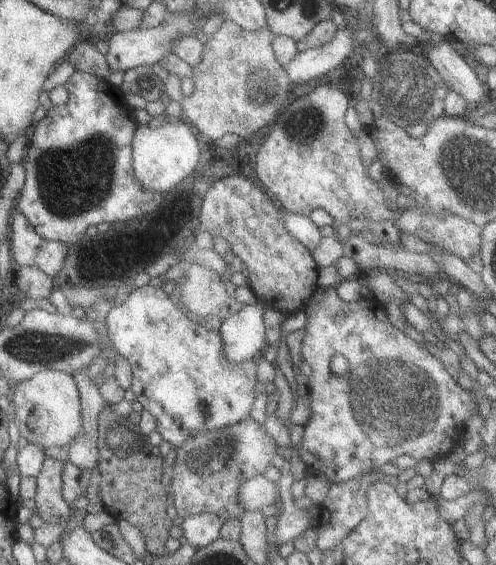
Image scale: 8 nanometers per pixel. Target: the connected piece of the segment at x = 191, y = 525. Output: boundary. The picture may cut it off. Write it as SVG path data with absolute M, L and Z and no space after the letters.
M201 512L201 514L194 514L189 518L184 518L176 533L185 536L187 542L195 546L195 548L203 548L213 544L221 536L222 523L219 516Z

